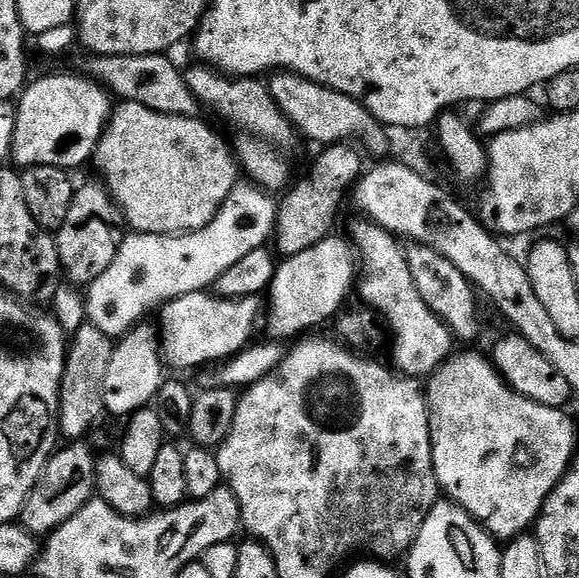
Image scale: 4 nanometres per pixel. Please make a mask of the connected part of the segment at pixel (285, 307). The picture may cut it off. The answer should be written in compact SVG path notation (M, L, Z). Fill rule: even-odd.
M330 236L307 248L307 252L284 259L274 269L273 283L267 291L267 317L263 322L264 329L265 326L269 329L268 337L272 341L285 344L288 338L300 339L316 331L313 329L323 325L328 318L336 319L342 313L341 305L355 284L355 252L346 239L345 242Z

